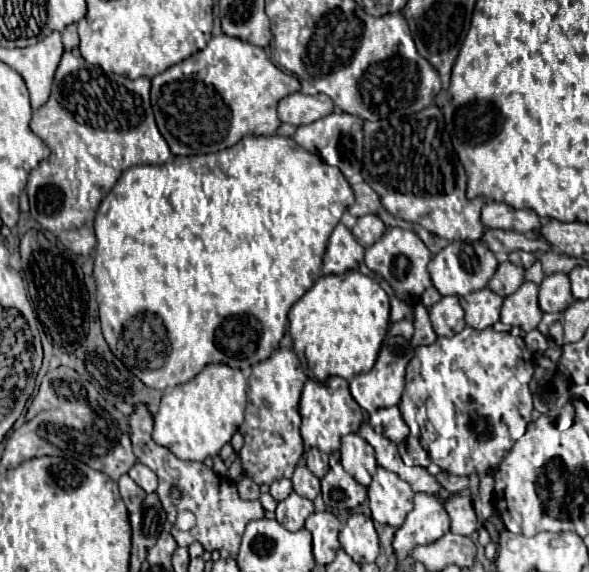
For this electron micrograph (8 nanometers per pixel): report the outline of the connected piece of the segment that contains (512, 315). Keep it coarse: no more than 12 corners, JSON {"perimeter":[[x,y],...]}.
{"perimeter":[[538,285],[504,299],[500,321],[532,331],[542,319]]}

